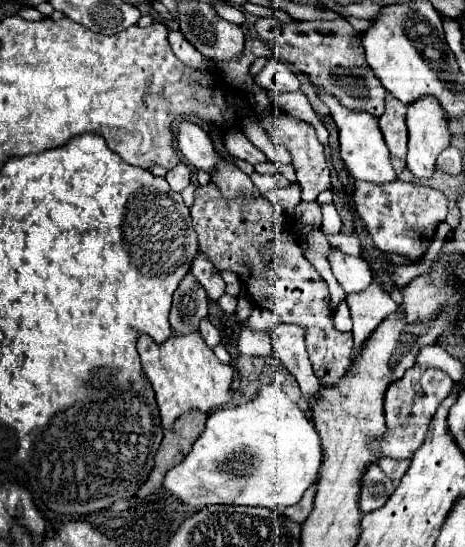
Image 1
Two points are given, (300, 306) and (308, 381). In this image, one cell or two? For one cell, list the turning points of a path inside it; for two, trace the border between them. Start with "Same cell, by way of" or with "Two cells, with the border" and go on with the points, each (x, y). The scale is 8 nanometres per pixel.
Two cells, with the border (280, 323), (298, 324), (305, 329), (307, 354), (309, 355), (313, 372), (323, 386)

